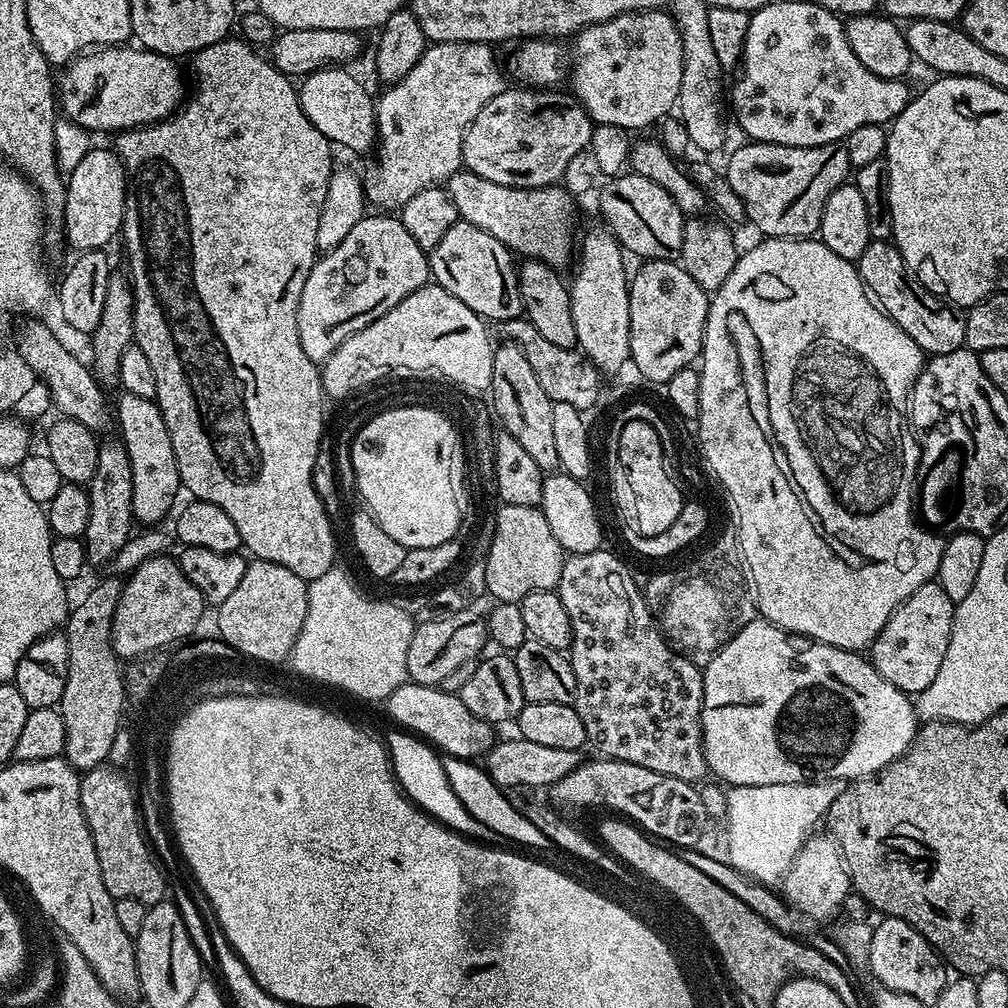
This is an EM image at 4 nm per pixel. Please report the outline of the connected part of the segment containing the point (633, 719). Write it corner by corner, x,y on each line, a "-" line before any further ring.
607,550
569,555
562,566
558,591
572,627
570,659
576,679
572,707
582,718
582,726
586,726
588,744
609,760
630,762
699,785
709,775
700,721
704,709
704,674
665,640
631,570

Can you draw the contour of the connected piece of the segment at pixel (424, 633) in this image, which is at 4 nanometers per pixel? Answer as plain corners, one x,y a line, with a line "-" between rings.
465,610
442,617
440,621
416,624
410,638
410,650
406,650
408,680
413,684
443,685
446,674
454,674
462,662
470,662
481,655
484,644
489,643
488,626
483,619

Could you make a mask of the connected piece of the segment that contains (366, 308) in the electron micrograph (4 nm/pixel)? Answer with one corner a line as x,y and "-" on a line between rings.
392,214
380,215
384,216
364,215
358,226
354,226
354,230
350,230
350,234
346,234
346,238
342,238
334,250
323,253
317,259
306,278
306,286
302,286
302,298
298,302
298,338
302,350
306,350
306,358
318,366
323,365
324,360
330,358
330,354
334,354
334,350
338,350
346,338
350,338
350,334
370,326
370,322
382,318
382,314
398,306
406,294
429,283
429,253
418,246
414,238
410,238
399,218

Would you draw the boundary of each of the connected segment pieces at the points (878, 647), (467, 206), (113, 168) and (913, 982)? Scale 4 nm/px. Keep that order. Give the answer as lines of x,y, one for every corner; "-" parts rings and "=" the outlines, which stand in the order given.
929,582
918,586
898,610
882,626
878,638
870,649
870,662
898,690
909,694
915,694
926,690
930,682
938,675
942,666
942,658
946,658
946,646
950,646
950,634
956,605
942,590
938,582
=
461,170
446,181
446,191
461,220
486,230
486,234
494,234
494,238
498,238
498,242
502,242
517,257
541,260
557,270
564,270
568,259
569,264
573,259
572,227
576,224
576,208
572,205
574,196
567,188
511,188
=
89,147
86,158
78,162
67,173
66,183
64,186
64,218
62,227
64,227
64,236
70,243
76,247
77,253
94,252
97,250
107,249
108,243
112,239
121,235
124,226
124,207
128,197
128,180
124,176
124,164
120,157
116,155
111,147
96,148
=
884,918
881,921
880,925
877,923
873,927
873,941
870,942
867,967
877,976
875,979
890,990
910,994
910,998
918,998
918,1002
922,1002
925,1006
935,1005
938,994
942,994
945,984
950,979
949,969
940,953
932,947
925,936
918,934
918,930
914,930
914,926
891,918

